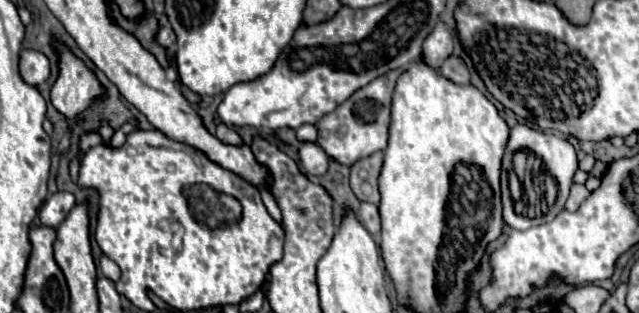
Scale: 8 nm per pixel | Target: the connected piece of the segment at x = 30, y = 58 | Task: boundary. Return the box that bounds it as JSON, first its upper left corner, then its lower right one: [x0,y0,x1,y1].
[20,49,50,85]

